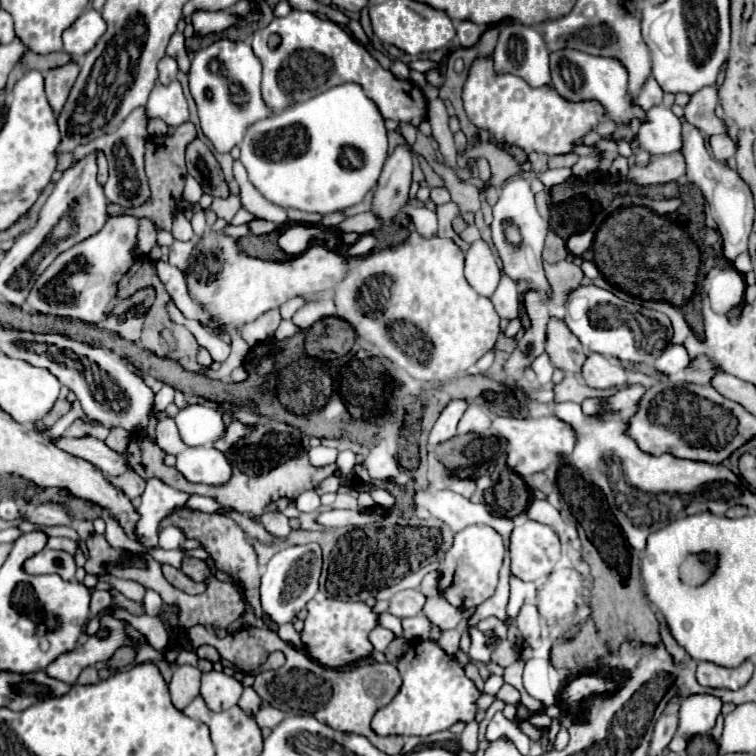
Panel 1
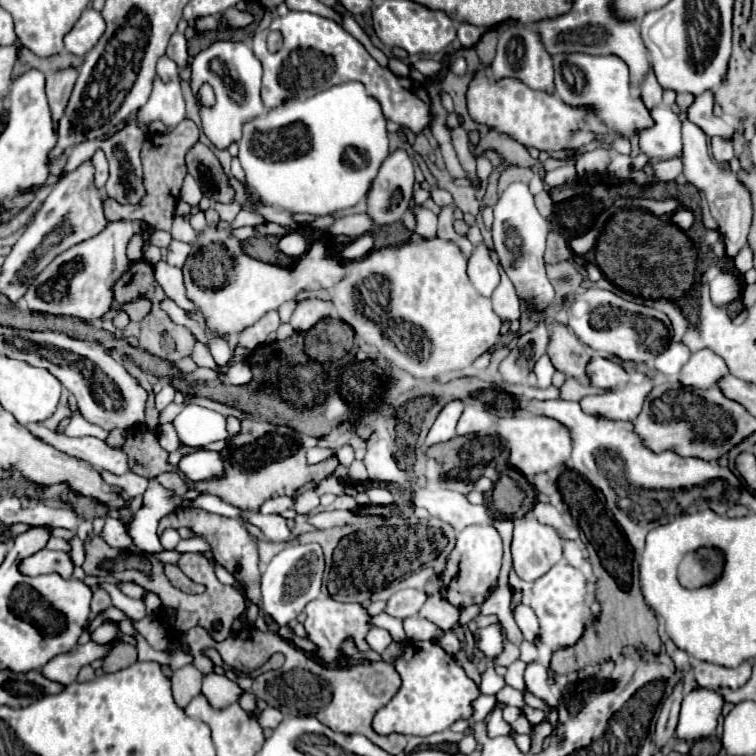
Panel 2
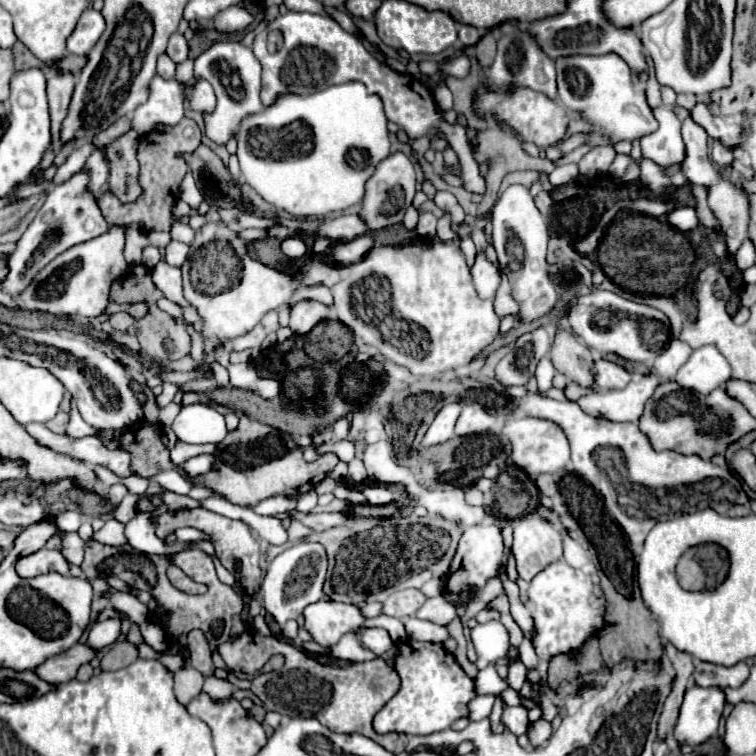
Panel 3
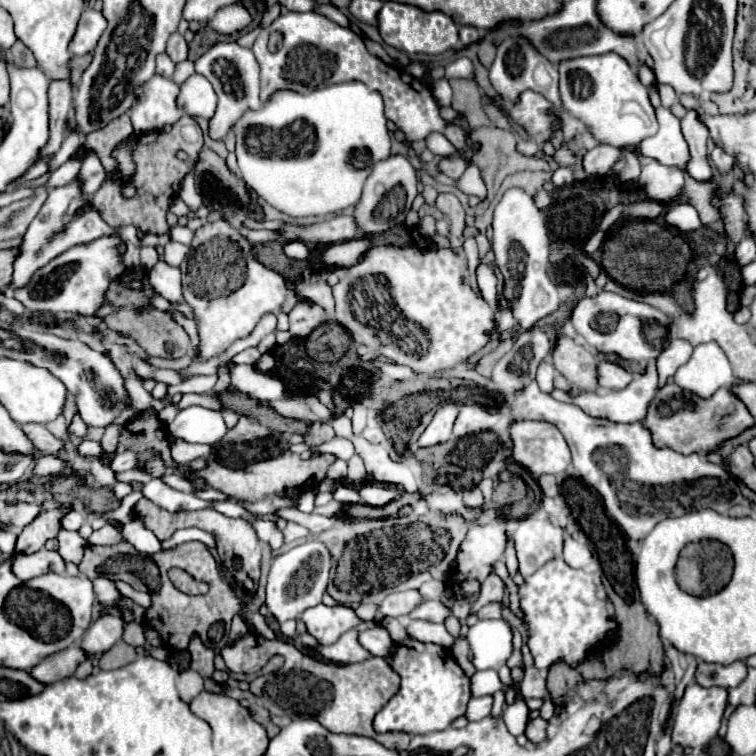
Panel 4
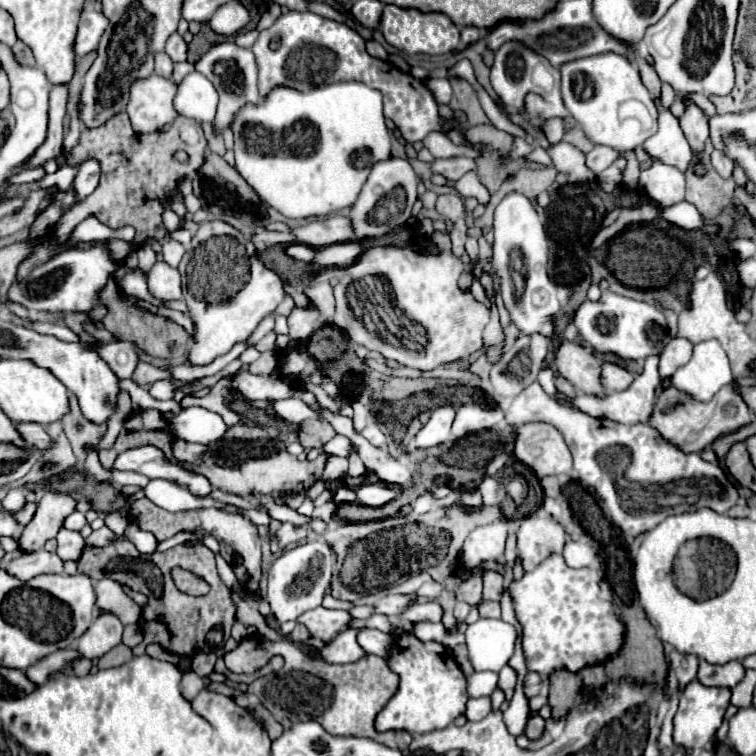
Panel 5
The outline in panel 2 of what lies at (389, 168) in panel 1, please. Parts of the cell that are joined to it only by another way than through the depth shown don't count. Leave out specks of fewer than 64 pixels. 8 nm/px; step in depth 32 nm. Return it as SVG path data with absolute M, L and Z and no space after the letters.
M396 150L394 154L390 154L382 162L376 178L370 184L366 214L370 216L374 226L398 222L398 220L402 220L404 212L408 210L408 206L412 202L412 194L414 194L414 164L412 164L412 158L404 150Z

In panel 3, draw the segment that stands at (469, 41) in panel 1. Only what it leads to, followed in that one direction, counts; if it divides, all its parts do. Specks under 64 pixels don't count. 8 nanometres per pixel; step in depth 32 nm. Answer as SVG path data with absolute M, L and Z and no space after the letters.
M462 24L462 26L458 28L458 40L460 40L464 46L474 46L480 38L482 38L482 30L478 30L478 28L474 28L474 26Z

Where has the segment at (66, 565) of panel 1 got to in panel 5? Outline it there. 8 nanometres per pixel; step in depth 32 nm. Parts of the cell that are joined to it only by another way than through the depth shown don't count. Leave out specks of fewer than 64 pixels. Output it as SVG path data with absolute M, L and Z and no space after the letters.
M36 550L30 554L22 554L14 560L4 562L4 570L22 582L28 582L30 578L38 574L62 574L64 572L64 562L60 560L58 554L46 552L46 550Z

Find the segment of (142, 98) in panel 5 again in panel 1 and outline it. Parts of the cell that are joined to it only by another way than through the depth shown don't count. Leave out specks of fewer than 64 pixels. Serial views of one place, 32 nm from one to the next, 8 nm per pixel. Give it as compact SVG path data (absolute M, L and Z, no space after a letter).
M172 80L170 84L154 84L154 90L148 98L148 104L144 106L146 118L160 118L168 126L180 126L184 120L188 120L188 104L182 94L182 86L178 80Z

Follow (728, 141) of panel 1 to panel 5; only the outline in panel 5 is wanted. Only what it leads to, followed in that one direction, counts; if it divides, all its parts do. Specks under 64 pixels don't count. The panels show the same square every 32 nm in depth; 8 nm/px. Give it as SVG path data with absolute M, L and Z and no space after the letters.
M714 150L714 152L712 152L712 166L716 168L716 172L718 172L724 180L732 178L734 162L732 162L728 156L724 156L724 152L720 152L720 150Z

